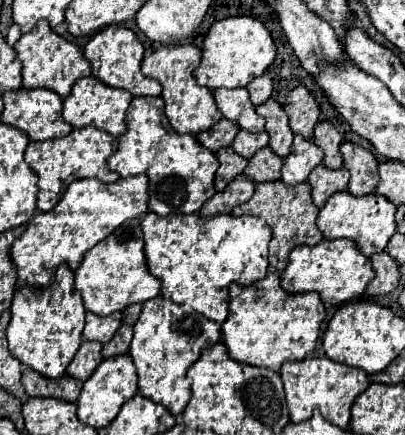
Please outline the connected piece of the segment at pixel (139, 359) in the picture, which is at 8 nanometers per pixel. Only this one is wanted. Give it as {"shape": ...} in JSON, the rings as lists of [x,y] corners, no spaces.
{"shape":[[[157,296],[143,304],[143,312],[133,328],[135,332],[129,346],[129,356],[137,368],[139,392],[155,404],[163,404],[171,414],[181,414],[189,402],[191,386],[185,374],[205,348],[221,340],[221,324],[199,314],[185,314],[181,306]]]}

